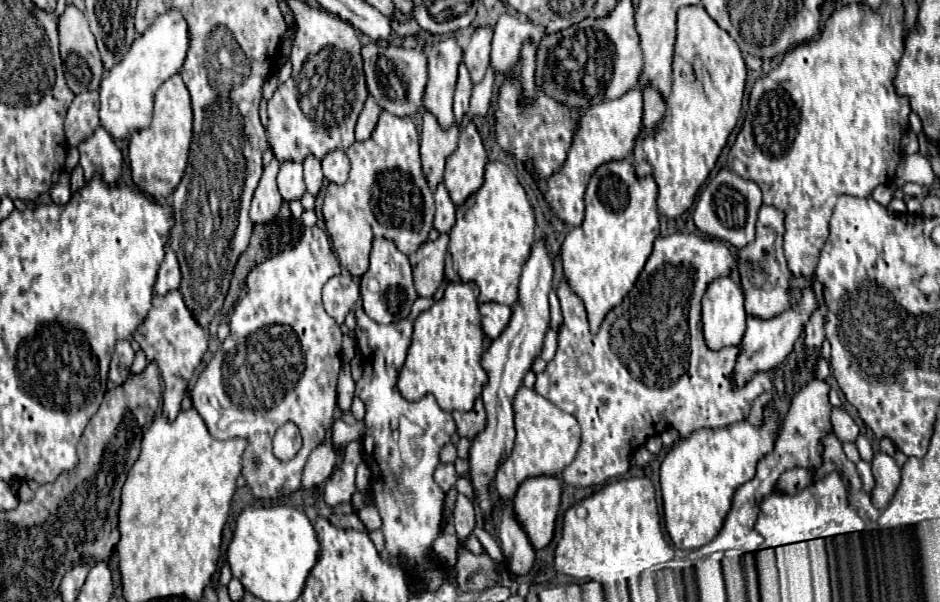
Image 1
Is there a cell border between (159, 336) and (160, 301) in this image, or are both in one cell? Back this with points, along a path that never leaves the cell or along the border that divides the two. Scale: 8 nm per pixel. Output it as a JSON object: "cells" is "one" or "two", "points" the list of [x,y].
{"cells":"one","points":[[163,318]]}

